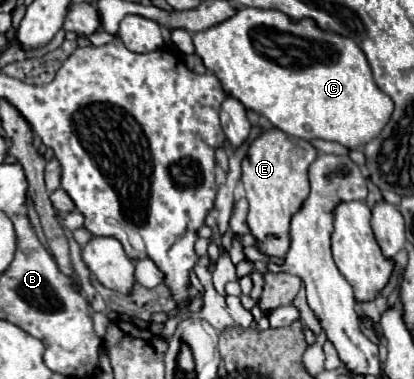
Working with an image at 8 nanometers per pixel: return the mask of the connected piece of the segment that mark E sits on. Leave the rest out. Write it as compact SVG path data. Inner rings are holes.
M271 128L263 130L251 142L247 156L241 162L241 180L249 202L247 224L251 234L259 240L257 248L267 256L283 258L289 250L289 218L297 212L297 206L301 206L305 194L309 194L307 168L311 166L313 158L317 158L317 150L311 142L289 136L279 128Z

